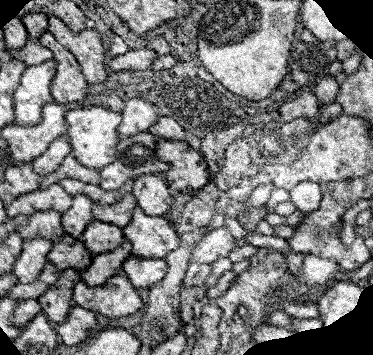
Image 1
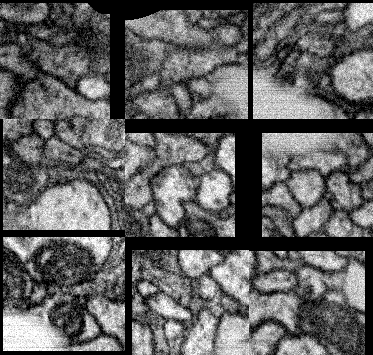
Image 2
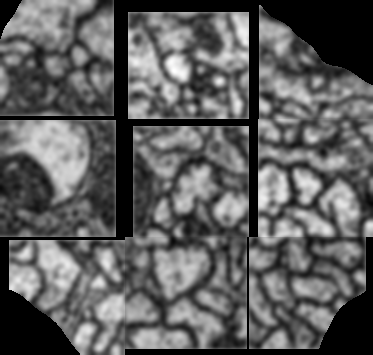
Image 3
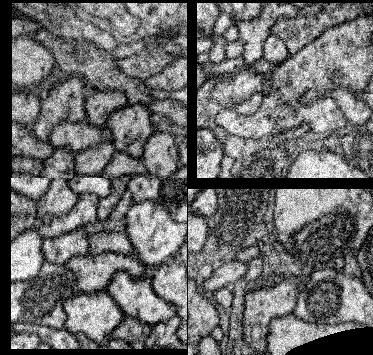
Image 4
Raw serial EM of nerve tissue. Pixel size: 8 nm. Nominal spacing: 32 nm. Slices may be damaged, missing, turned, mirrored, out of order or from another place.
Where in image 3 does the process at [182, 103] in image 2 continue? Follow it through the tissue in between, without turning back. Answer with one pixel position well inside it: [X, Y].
[237, 104]

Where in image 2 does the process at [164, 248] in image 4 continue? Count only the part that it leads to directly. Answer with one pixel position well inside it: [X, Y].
[243, 274]

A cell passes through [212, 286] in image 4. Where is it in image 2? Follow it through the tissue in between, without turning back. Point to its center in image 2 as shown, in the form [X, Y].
[160, 304]

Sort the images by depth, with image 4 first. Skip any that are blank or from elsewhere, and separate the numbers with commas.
4, 1, 3, 2

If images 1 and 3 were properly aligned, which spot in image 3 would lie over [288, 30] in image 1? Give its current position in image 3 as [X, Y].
[15, 124]

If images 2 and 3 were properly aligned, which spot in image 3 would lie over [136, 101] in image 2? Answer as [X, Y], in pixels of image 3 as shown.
[197, 90]

